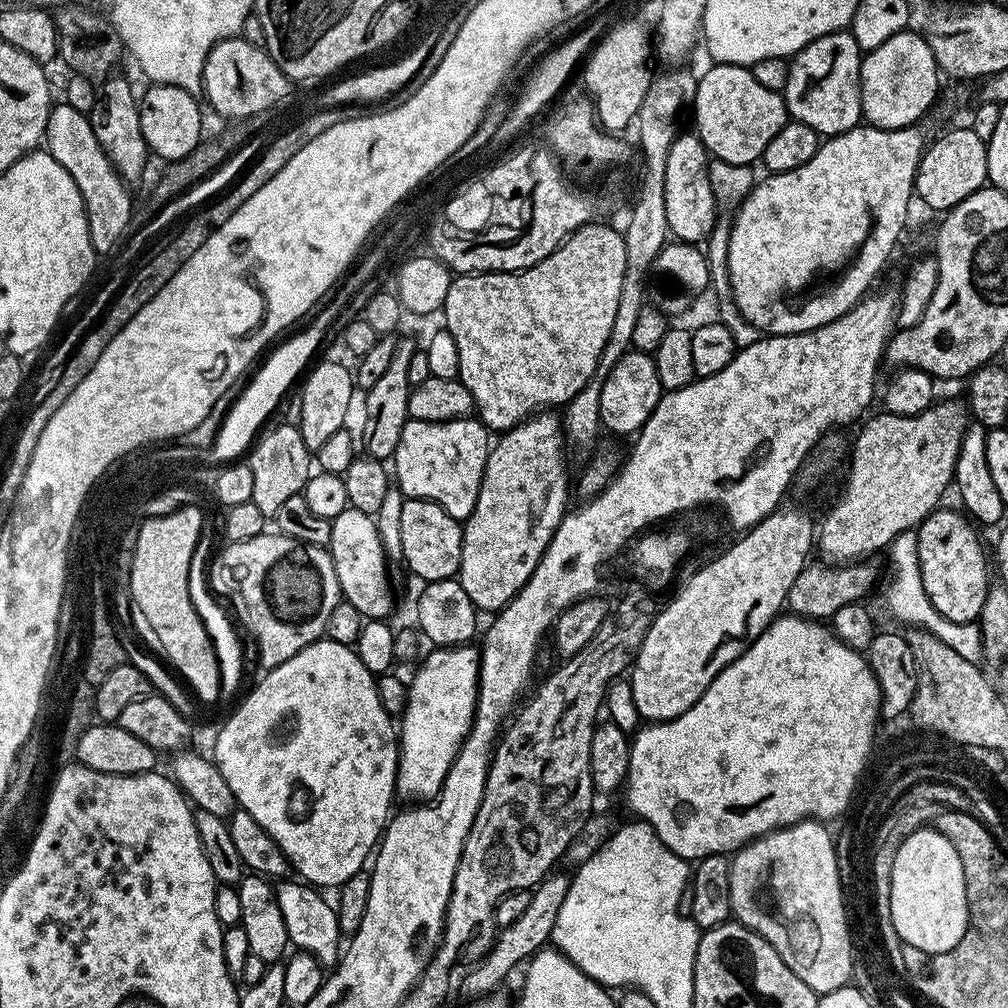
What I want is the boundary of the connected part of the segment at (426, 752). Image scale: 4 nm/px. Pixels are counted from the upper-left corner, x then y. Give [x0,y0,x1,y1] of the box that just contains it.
[396,646,480,802]

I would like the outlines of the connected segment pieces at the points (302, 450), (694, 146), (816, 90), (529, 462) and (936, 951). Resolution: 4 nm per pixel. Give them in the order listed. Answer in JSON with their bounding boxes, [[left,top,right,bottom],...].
[[246,423,314,518],[664,130,716,245],[782,31,862,137],[458,410,569,614],[890,827,969,958]]

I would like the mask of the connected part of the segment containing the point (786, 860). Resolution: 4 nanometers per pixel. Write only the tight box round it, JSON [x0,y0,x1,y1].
[730,820,854,994]

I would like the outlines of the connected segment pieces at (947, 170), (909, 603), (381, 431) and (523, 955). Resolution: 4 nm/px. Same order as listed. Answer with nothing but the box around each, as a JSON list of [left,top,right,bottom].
[[914,126,989,214],[884,531,982,661],[362,340,418,462],[462,870,569,998]]

